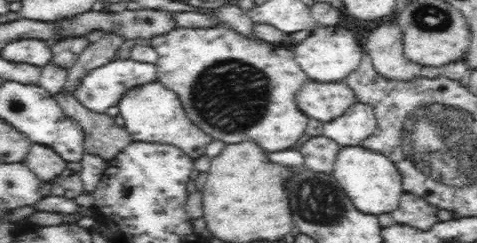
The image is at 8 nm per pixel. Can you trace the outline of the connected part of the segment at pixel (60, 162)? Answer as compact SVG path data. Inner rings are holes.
M32 143L24 163L43 181L58 178L66 168L66 160L46 144Z

